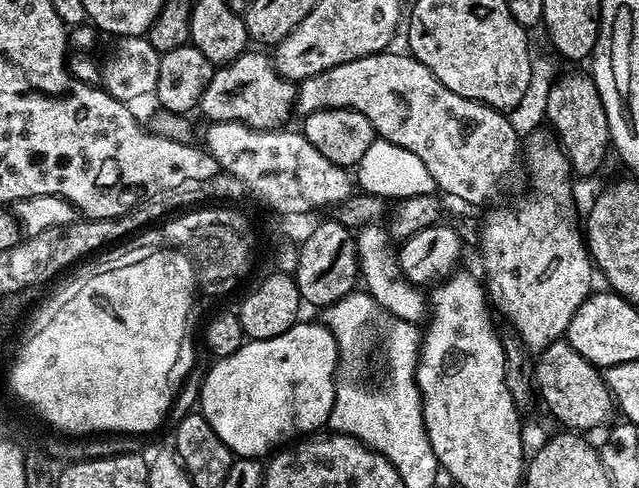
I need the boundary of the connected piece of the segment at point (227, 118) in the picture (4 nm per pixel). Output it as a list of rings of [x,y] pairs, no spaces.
[[[256,49],[245,50],[234,62],[213,70],[206,93],[200,98],[199,114],[204,114],[206,120],[213,123],[238,122],[256,130],[283,128],[296,105],[297,84],[291,79],[283,79],[267,54],[259,55],[252,50]]]

